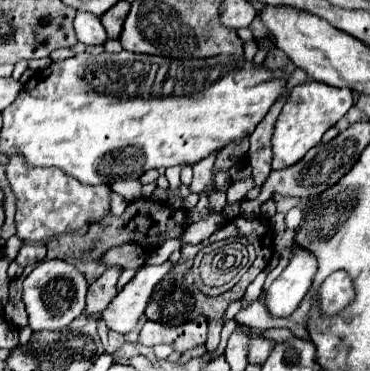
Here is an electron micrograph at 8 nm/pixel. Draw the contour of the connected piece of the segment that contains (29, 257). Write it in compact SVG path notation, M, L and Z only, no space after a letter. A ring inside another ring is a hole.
M24 245L18 251L16 263L22 265L22 267L28 267L28 265L36 265L36 263L44 261L44 257L46 257L46 247L44 245Z

